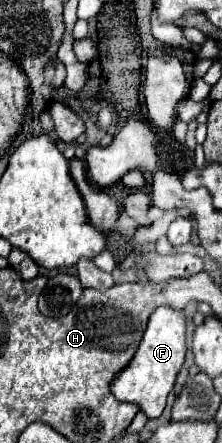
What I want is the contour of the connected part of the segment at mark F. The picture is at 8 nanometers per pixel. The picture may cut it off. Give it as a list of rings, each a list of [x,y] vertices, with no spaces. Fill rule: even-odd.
[[[160,306],[150,314],[144,338],[132,358],[132,362],[114,378],[110,390],[122,402],[136,402],[148,418],[160,418],[166,408],[166,398],[174,388],[176,376],[186,356],[186,314],[184,310],[172,310]]]

